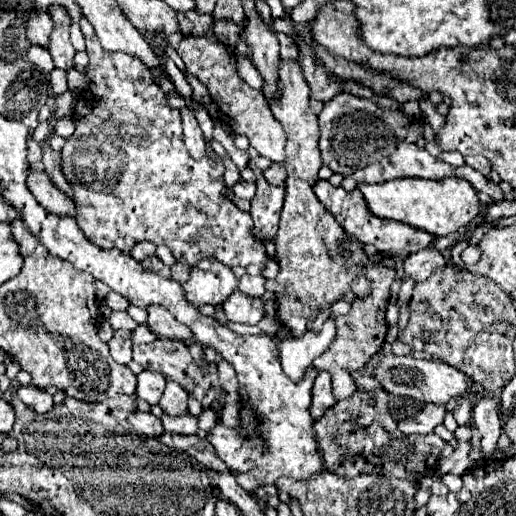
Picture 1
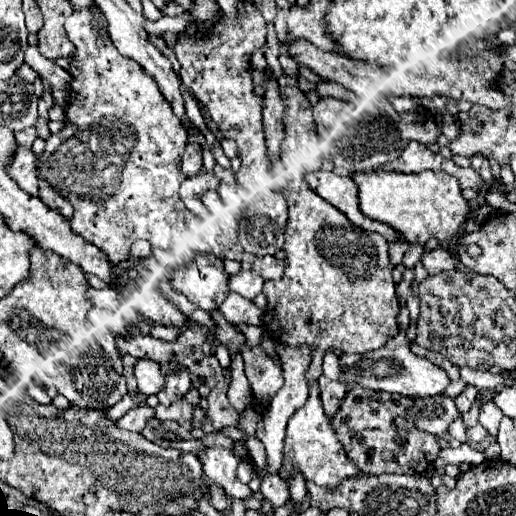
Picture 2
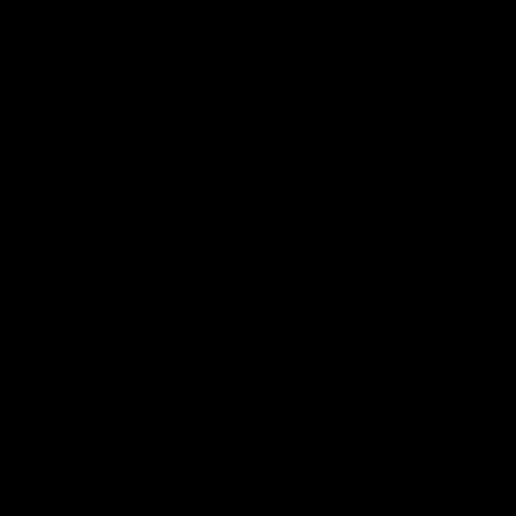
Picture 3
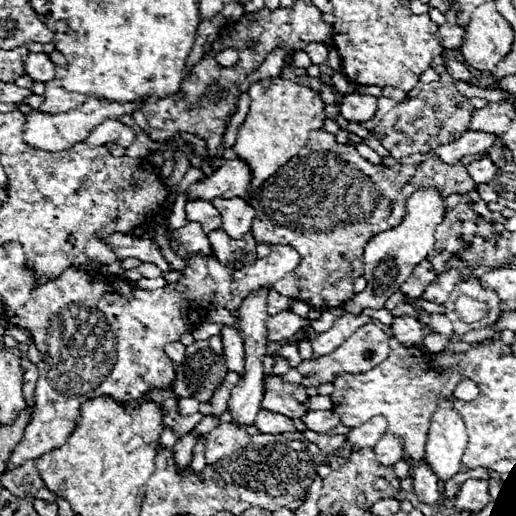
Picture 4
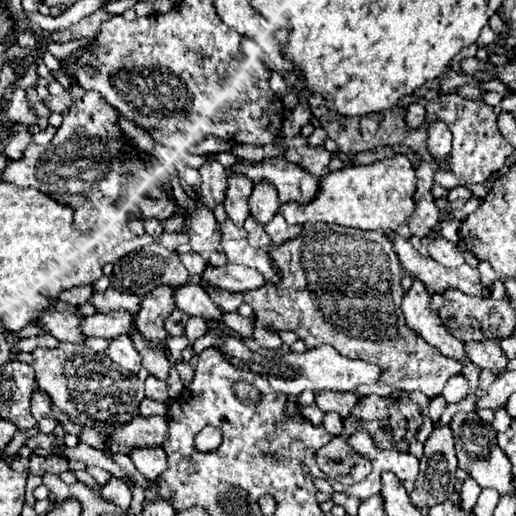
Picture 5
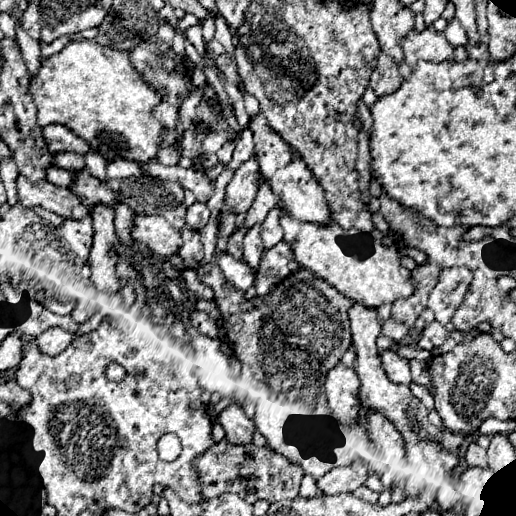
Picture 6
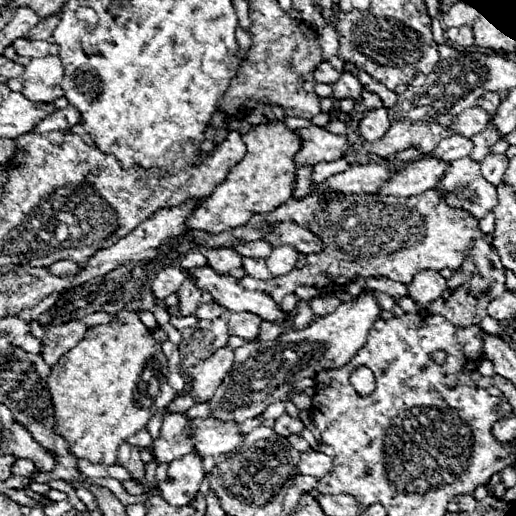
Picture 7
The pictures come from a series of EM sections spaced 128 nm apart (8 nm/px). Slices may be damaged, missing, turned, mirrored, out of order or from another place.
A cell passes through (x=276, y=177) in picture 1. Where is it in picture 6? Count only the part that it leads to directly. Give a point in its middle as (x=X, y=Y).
(x=278, y=262)

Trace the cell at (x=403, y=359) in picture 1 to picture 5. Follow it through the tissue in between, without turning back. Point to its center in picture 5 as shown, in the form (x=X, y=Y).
(x=322, y=368)

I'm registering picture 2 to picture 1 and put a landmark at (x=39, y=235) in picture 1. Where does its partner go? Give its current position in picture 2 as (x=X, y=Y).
(x=35, y=238)

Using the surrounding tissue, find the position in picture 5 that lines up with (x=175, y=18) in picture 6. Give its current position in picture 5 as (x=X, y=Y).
(x=48, y=122)

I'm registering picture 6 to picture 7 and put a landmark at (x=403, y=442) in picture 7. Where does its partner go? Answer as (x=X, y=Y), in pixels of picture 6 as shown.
(x=84, y=412)

